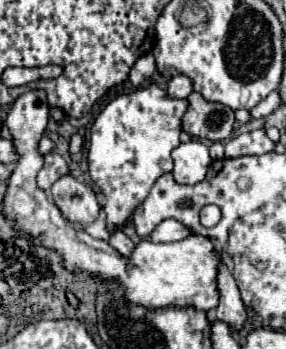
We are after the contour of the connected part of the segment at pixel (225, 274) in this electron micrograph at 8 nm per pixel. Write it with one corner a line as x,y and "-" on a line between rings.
227,264
219,268
219,292
221,292
221,302
217,306
217,320
225,322
233,330
243,330
247,322
247,308
241,300
239,288
235,284
235,278

